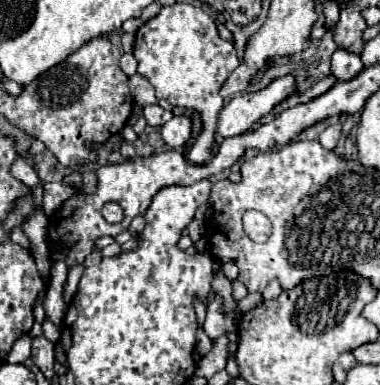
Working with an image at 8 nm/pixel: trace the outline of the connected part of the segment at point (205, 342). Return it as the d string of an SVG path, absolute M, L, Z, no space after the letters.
M198 327L196 331L196 351L200 357L206 356L213 346L210 338L205 334L203 328Z

